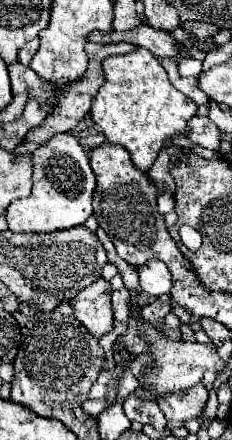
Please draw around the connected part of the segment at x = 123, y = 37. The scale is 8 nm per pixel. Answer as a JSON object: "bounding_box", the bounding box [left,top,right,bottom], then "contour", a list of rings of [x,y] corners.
{"bounding_box":[89,23,179,57],"contour":[[[141,23],[137,29],[129,29],[129,31],[111,31],[111,33],[103,33],[103,31],[95,31],[89,41],[95,43],[133,43],[137,47],[143,47],[147,51],[151,51],[155,57],[173,57],[179,51],[179,41],[169,33],[169,31],[161,31],[161,29],[153,29],[147,23]]]}

